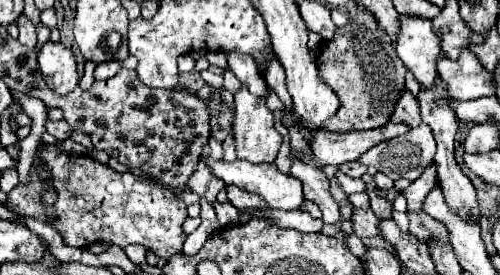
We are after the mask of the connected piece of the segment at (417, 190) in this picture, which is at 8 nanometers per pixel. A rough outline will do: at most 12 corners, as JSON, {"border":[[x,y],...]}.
{"border":[[435,163],[405,191],[407,213],[423,213],[423,201],[437,187]]}

